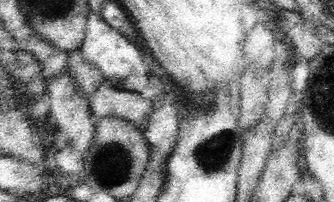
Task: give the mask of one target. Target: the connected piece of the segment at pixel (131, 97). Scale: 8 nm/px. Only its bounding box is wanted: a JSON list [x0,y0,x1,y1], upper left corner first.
[87,80,155,130]

